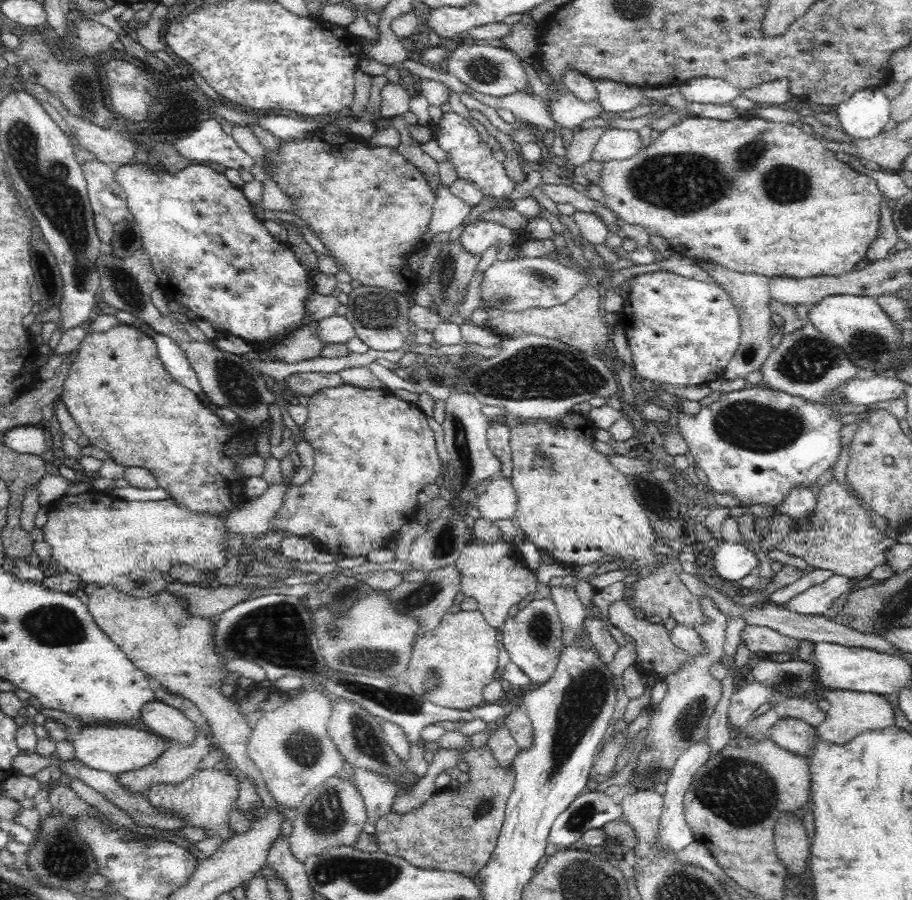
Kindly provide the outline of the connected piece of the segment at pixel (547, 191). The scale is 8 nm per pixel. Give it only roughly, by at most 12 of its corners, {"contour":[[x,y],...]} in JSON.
{"contour":[[546,184],[539,188],[548,200],[570,204],[576,211],[596,212],[610,231],[617,218],[602,201],[591,200],[571,186]]}

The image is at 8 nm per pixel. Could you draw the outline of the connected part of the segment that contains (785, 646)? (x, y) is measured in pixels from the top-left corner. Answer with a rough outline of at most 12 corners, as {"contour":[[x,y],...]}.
{"contour":[[762,626],[738,636],[750,652],[798,651],[800,642]]}

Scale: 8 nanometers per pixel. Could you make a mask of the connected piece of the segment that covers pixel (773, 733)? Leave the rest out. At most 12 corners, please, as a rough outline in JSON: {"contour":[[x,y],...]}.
{"contour":[[780,718],[766,730],[780,748],[807,756],[815,727]]}

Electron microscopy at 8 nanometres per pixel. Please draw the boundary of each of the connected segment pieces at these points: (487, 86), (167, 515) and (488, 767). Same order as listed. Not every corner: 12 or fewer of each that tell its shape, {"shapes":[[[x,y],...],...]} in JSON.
{"shapes":[[[466,42],[448,72],[486,96],[528,89],[508,49]],[[88,490],[44,541],[86,584],[137,597],[222,570],[222,517]],[[460,728],[468,778],[376,821],[379,851],[475,878],[516,774]]]}

